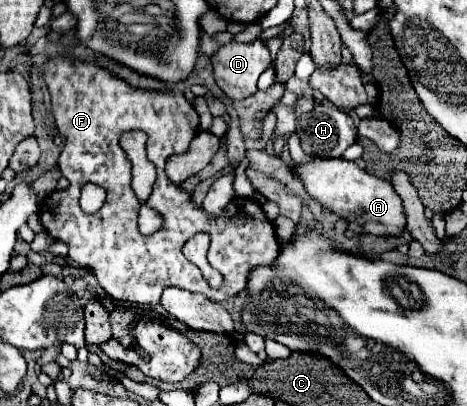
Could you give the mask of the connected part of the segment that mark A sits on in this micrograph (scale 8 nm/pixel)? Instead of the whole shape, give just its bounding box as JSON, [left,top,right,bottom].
[291,159,405,235]

